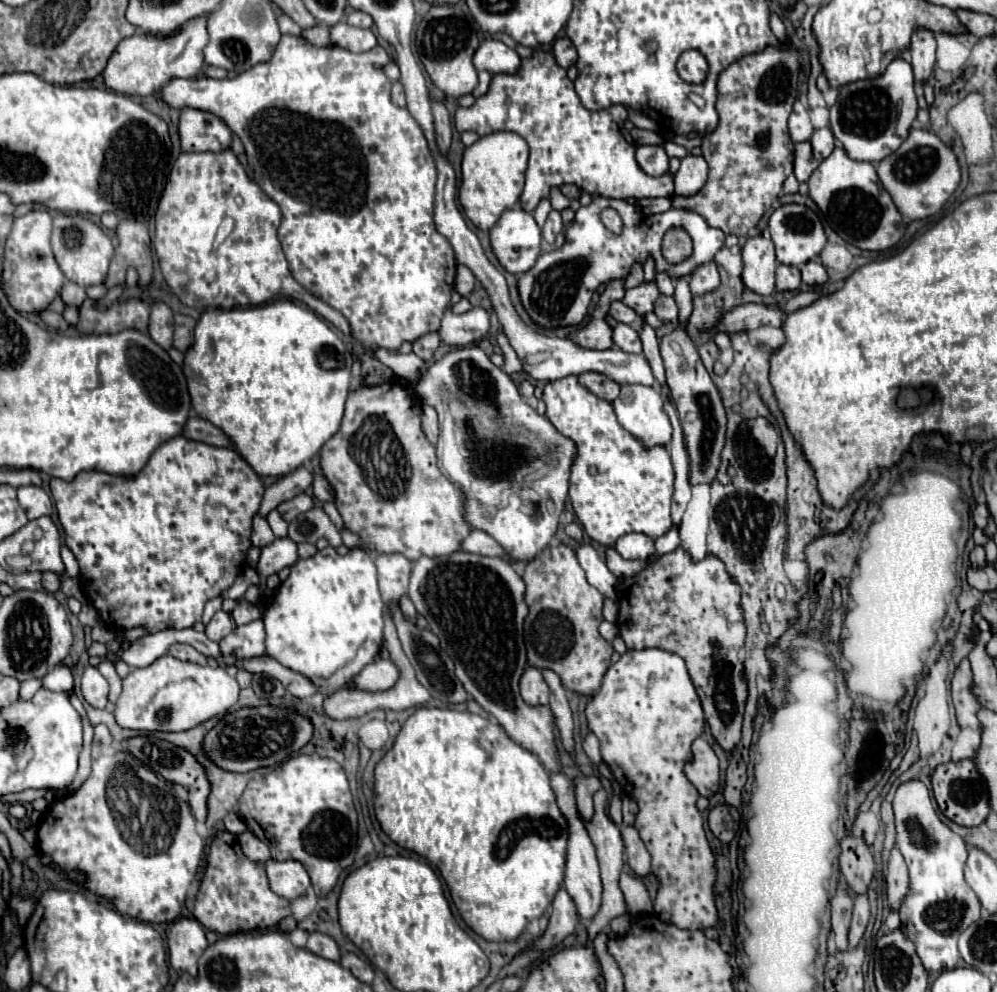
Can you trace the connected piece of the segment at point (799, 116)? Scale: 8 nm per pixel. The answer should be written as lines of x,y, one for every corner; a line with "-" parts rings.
795,101
791,117
789,117
789,135
793,143
801,143
801,141
809,141
813,133
813,125
809,121
809,109
803,107
799,101

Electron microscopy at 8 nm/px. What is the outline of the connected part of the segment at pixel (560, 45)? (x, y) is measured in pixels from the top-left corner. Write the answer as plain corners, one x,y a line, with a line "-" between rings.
563,37
563,39
555,39
553,43
553,55
555,55
555,61
561,65
561,67
571,67
575,65
577,61
577,51
575,51
575,45

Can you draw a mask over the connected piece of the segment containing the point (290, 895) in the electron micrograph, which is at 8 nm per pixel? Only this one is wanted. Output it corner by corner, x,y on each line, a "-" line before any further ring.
269,859
265,863
265,869
267,869
269,887
273,889
273,893
277,893
289,901
303,897
307,893
307,889
311,887
309,875
299,861
273,861
273,859

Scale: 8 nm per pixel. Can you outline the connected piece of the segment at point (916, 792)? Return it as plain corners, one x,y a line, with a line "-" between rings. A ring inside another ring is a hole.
907,781
897,789
893,811
897,849
903,853
911,877
911,893
899,909
901,931
915,943
927,971
955,969
959,963
957,939
981,915
981,903
963,877
967,845
937,817
929,791
921,781
-
913,831
921,835
921,841
913,839

